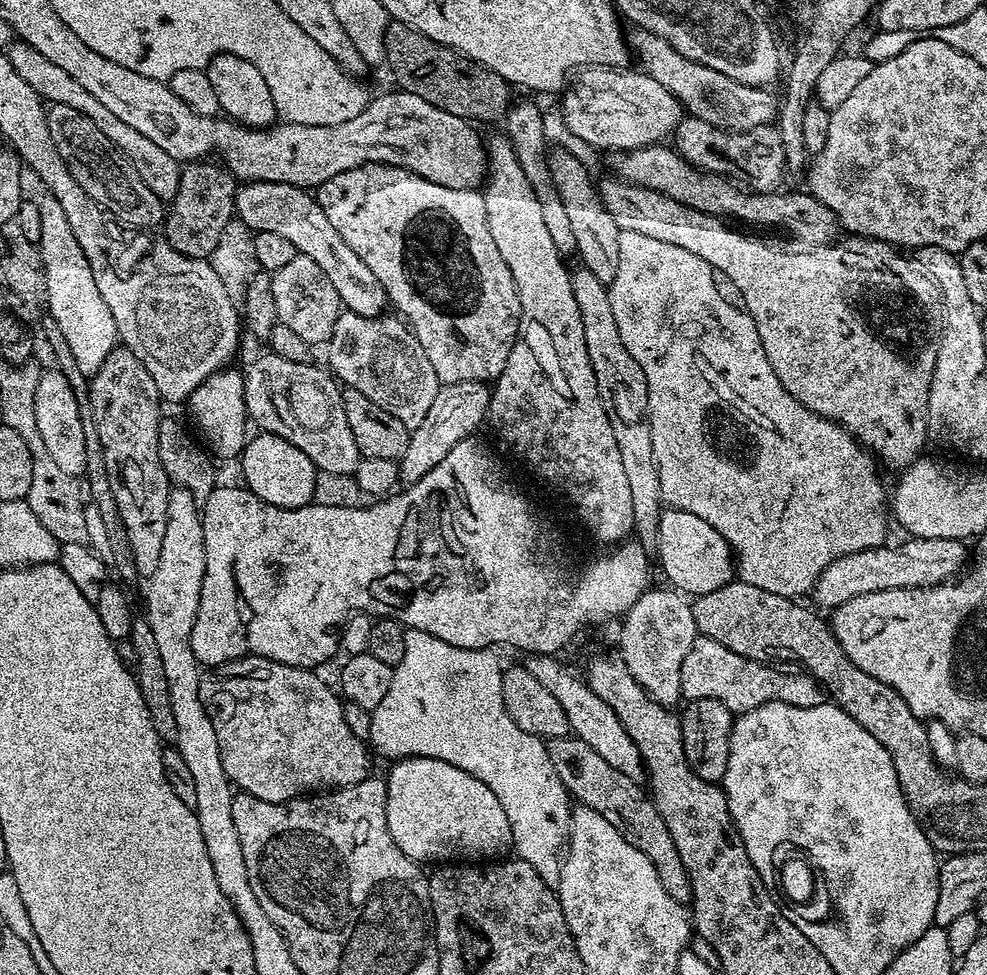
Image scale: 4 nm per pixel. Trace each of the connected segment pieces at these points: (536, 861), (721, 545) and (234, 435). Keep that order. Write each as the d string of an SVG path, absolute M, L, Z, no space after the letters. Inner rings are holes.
M413 628L405 631L404 645L406 650L402 654L402 662L392 669L386 698L371 709L367 738L371 751L377 757L385 756L388 762L405 760L408 756L438 758L478 778L478 782L485 783L494 792L506 812L515 855L530 862L530 866L538 870L538 878L542 878L542 882L559 885L562 853L568 843L568 828L572 825L570 797L550 762L547 743L534 734L526 734L526 730L519 728L514 718L506 714L506 706L502 702L502 663L495 656L495 651L450 646L434 638L434 634L426 634L426 630Z
M677 508L661 511L654 552L660 555L660 568L669 580L667 583L692 598L726 586L734 576L734 553L726 538L722 538L714 526L698 518L698 514Z
M236 366L221 368L219 372L210 374L206 382L202 382L188 395L188 420L195 439L217 461L235 461L244 452L244 446L250 439L250 417L246 410L244 397L244 372Z

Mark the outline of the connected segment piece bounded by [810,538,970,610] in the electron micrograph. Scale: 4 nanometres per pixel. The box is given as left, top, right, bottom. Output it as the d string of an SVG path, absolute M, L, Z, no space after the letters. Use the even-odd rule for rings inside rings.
M908 538L905 541L905 544L896 544L893 548L863 548L860 552L851 552L830 561L826 570L822 570L818 582L812 587L811 603L817 609L831 610L842 606L842 602L850 602L850 598L874 594L878 590L929 588L935 584L945 584L948 580L961 575L970 556L969 549L968 552L964 549L966 544L963 540Z

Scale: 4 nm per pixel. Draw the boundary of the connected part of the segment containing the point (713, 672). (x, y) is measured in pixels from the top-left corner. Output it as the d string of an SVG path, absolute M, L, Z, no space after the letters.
M697 635L686 653L686 658L682 658L680 694L685 701L714 698L722 702L722 706L729 708L733 714L749 712L775 700L803 708L825 703L826 696L821 685L811 676L807 674L791 676L790 673L779 672L776 668L779 667L768 662L742 658L742 654L734 654L734 650L726 650L726 646L714 642L714 638Z

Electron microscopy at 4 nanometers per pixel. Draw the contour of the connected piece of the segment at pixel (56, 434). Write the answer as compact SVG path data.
M59 370L41 371L38 391L34 393L34 418L38 421L38 434L46 442L46 454L65 472L77 478L86 470L85 413L67 378Z

